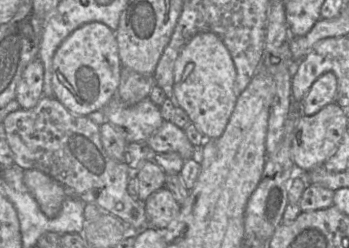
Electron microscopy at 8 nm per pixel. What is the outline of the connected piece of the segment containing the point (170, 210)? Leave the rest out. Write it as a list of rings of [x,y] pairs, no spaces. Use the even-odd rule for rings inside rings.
[[[164,186],[146,199],[145,209],[149,225],[155,229],[165,229],[179,216],[181,205]]]

